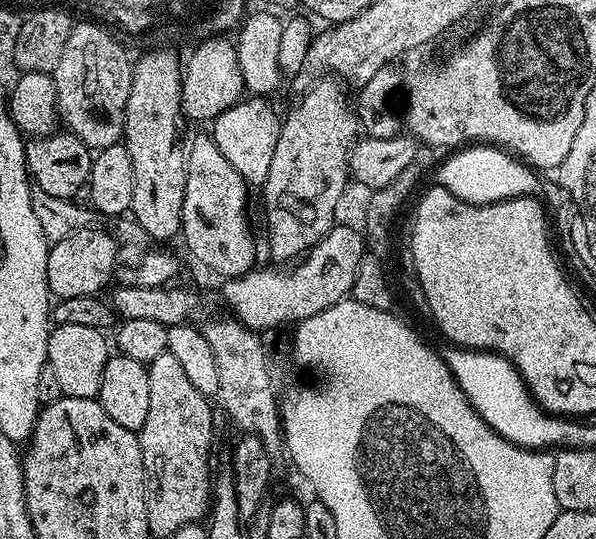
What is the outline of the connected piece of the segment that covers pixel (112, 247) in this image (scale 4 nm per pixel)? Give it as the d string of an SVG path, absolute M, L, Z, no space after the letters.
M97 227L79 229L74 235L55 242L55 244L49 248L46 275L48 276L48 292L53 298L74 299L75 297L91 297L99 294L101 292L100 288L102 288L111 277L113 280L114 274L118 269L118 264L116 265L116 245L118 246L118 241L113 234L112 238L106 230L96 228Z

